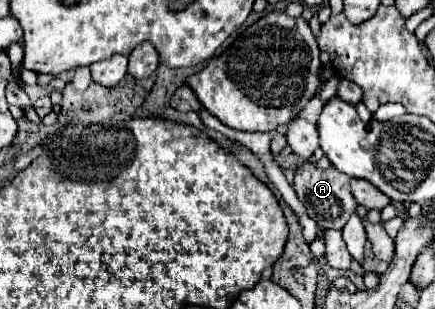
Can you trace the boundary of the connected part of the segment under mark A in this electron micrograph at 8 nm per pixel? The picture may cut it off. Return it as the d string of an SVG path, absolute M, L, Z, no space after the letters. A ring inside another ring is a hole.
M303 163L295 169L293 187L295 187L297 197L305 205L307 215L313 221L317 221L317 225L321 229L341 229L347 223L347 219L351 217L351 213L355 213L355 209L357 209L357 201L349 193L349 181L351 181L351 177L337 171L335 167L317 169L311 163Z

